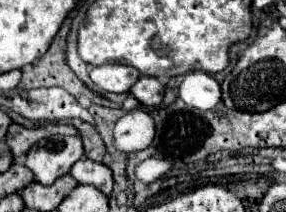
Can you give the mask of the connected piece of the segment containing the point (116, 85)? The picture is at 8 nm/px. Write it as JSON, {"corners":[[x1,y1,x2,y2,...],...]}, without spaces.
{"corners":[[99,65,89,69,91,81,101,89,109,93,127,93,131,85,139,79,139,71,129,65]]}

